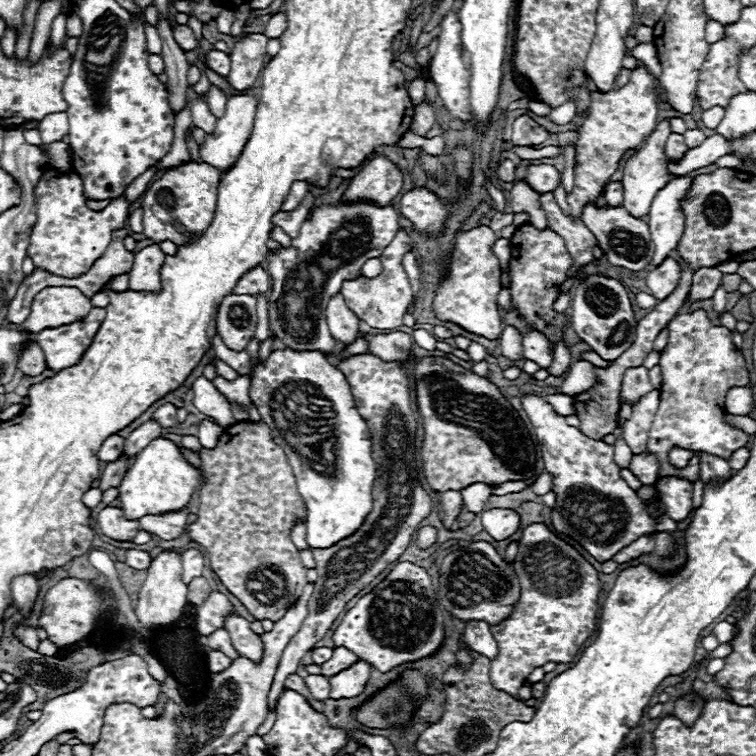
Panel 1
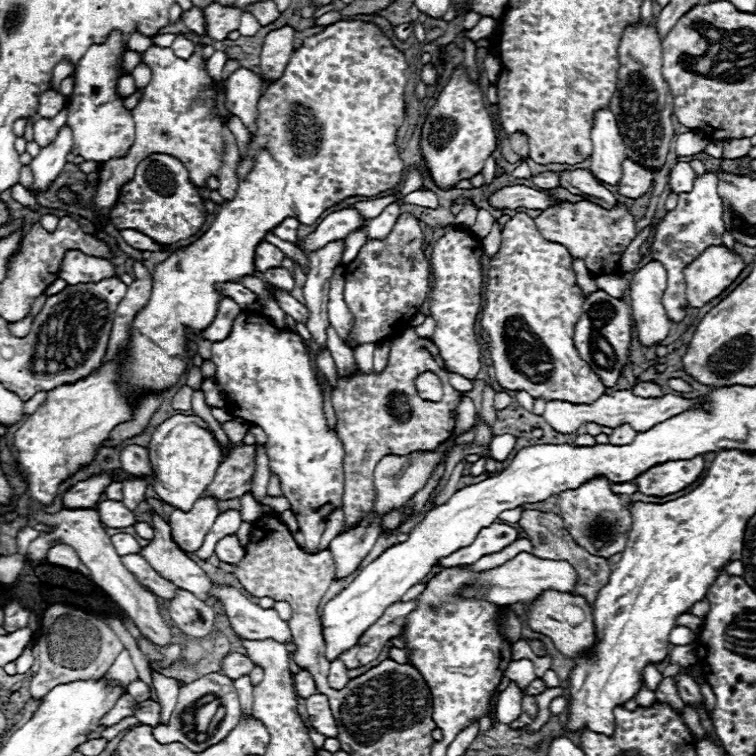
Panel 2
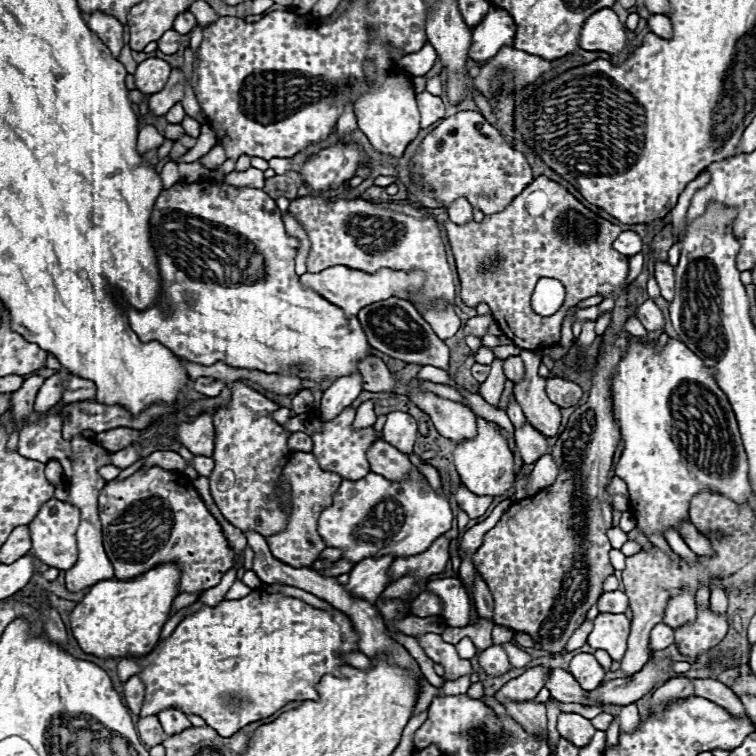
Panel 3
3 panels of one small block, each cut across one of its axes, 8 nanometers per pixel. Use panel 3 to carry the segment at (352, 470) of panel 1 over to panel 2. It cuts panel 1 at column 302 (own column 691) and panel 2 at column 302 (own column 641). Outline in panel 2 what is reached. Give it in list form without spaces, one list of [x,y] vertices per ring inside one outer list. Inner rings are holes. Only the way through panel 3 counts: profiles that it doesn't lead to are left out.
[[[240,312],[232,324],[232,332],[226,340],[212,344],[212,358],[216,366],[216,382],[224,394],[226,410],[236,416],[244,418],[250,424],[260,426],[266,436],[266,454],[270,472],[280,478],[282,494],[290,500],[292,512],[298,518],[300,530],[304,532],[304,552],[316,552],[320,546],[320,536],[326,528],[328,516],[340,506],[344,494],[344,448],[338,440],[336,432],[326,428],[324,418],[324,398],[320,386],[316,382],[316,370],[310,360],[308,348],[304,340],[290,330],[280,330],[270,324],[264,314],[258,312]]]

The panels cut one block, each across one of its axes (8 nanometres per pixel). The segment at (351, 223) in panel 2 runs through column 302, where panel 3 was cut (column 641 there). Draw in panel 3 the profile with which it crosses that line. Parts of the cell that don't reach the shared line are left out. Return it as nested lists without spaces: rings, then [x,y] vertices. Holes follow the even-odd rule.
[[[624,230],[616,240],[614,240],[614,248],[624,254],[624,256],[634,256],[642,250],[642,238],[634,232],[634,230]]]

